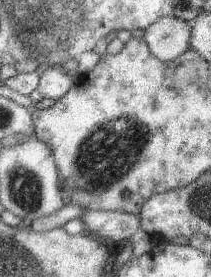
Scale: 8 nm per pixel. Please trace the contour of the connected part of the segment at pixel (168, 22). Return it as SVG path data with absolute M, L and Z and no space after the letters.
M162 17L145 28L143 39L148 43L150 52L161 61L171 61L191 48L191 22L176 17Z

